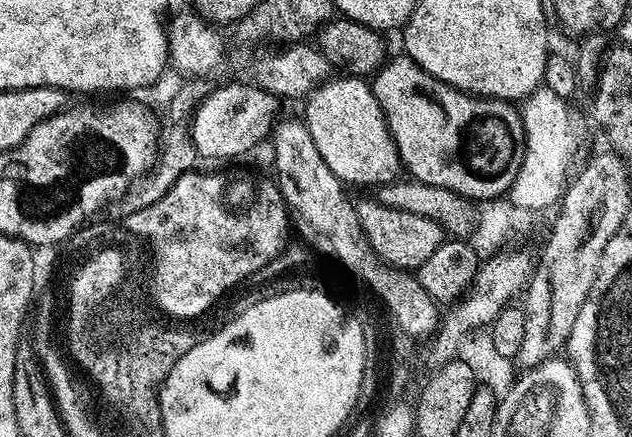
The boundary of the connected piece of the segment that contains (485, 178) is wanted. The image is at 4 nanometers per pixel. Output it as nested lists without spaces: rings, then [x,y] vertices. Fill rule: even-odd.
[[[393,58],[375,71],[369,85],[395,141],[402,169],[417,182],[449,188],[472,200],[506,195],[525,156],[520,107],[505,98],[467,94],[437,80],[411,58]]]

